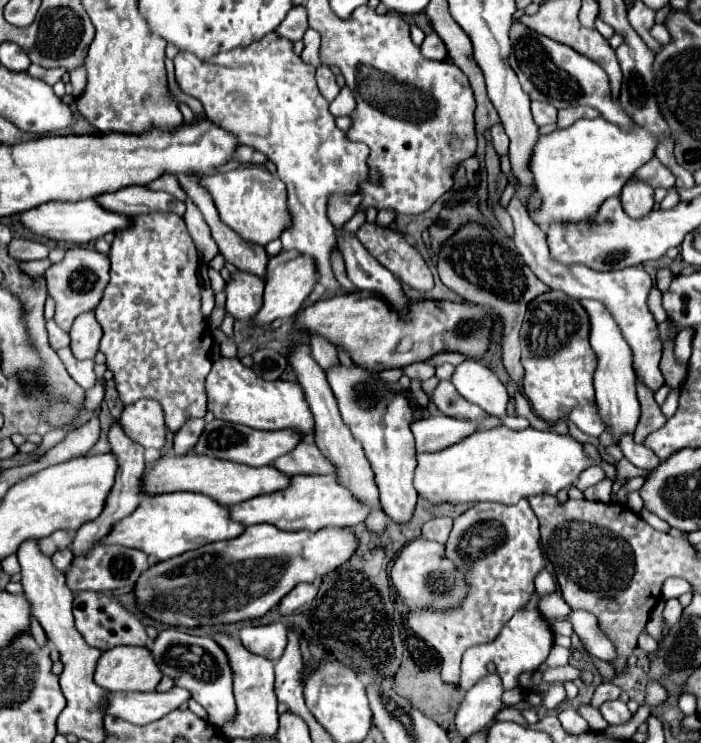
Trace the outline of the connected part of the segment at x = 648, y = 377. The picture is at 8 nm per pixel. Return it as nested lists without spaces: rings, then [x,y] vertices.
[[[517,197],[511,199],[509,207],[507,207],[513,223],[515,223],[515,247],[517,253],[523,257],[523,261],[531,267],[531,271],[551,289],[559,289],[565,291],[567,295],[573,295],[575,299],[595,299],[601,301],[611,315],[615,317],[625,341],[631,345],[633,349],[633,357],[635,357],[635,371],[639,375],[639,379],[643,383],[647,383],[647,387],[651,387],[653,391],[657,391],[663,385],[663,375],[659,369],[659,361],[661,361],[661,341],[659,341],[659,333],[657,333],[657,323],[647,307],[647,295],[649,289],[653,285],[651,277],[647,271],[639,269],[639,267],[625,267],[621,271],[605,271],[605,273],[597,273],[597,271],[589,271],[589,267],[565,267],[561,263],[553,263],[553,259],[549,259],[549,249],[545,243],[545,231],[535,225],[525,207],[521,205],[521,201]]]

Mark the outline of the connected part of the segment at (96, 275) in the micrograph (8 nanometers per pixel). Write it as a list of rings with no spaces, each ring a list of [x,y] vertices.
[[[73,247],[65,253],[65,259],[61,263],[51,265],[45,271],[47,277],[47,291],[55,299],[55,323],[69,331],[73,319],[79,313],[91,311],[101,301],[103,289],[109,283],[109,257],[103,253],[97,253],[95,249],[83,249]]]

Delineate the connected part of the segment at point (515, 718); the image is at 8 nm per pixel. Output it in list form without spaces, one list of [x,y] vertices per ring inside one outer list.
[[[505,707],[501,713],[495,715],[495,721],[513,721],[513,723],[521,723],[521,725],[527,725],[521,717],[521,713],[515,709],[515,707]]]

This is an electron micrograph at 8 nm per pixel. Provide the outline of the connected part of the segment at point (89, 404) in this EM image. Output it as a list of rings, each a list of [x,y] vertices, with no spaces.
[[[97,379],[95,387],[85,392],[85,408],[87,408],[88,411],[96,411],[101,406],[104,394],[105,390],[100,383],[100,379]]]

